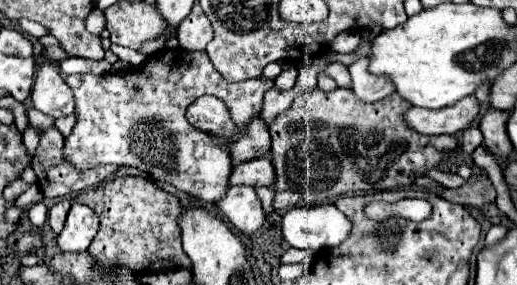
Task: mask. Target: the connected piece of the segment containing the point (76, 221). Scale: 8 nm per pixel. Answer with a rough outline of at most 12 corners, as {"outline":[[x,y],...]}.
{"outline":[[73,204],[61,252],[85,252],[99,230],[99,218],[85,204]]}

